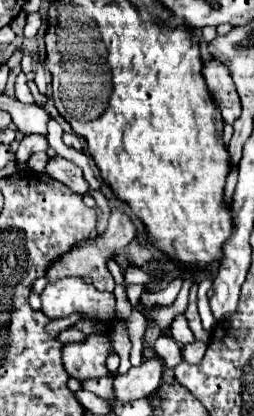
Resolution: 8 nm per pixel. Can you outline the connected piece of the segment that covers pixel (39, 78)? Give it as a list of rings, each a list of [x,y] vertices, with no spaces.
[[[40,59],[37,61],[37,64],[36,64],[34,82],[36,83],[39,91],[42,94],[47,93],[47,80],[45,75],[44,63]]]

